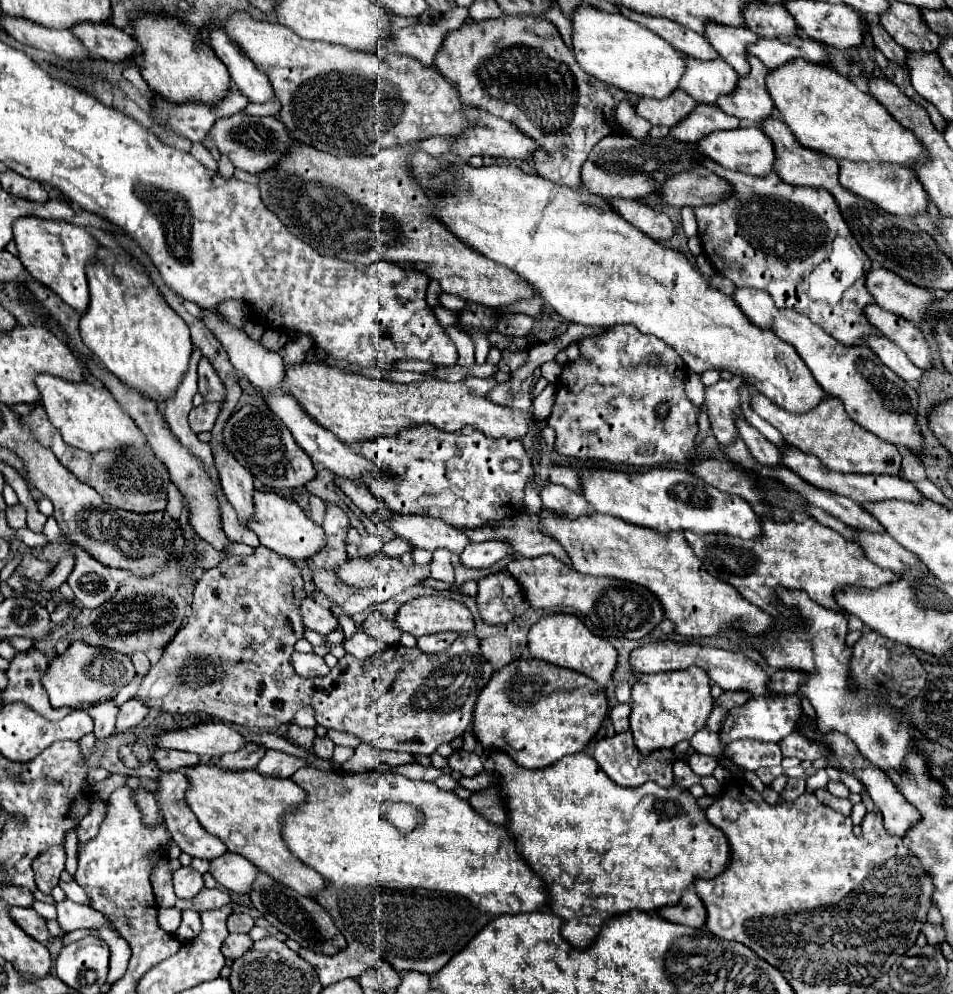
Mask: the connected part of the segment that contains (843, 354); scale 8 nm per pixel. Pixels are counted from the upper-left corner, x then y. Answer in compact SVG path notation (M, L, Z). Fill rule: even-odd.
M735 289L733 299L737 307L747 315L747 319L761 327L771 329L779 339L793 345L801 359L811 369L817 383L825 389L825 393L843 401L845 411L853 421L857 421L867 431L875 433L877 437L895 443L901 449L919 451L923 449L923 437L915 423L915 407L917 407L917 393L915 385L899 379L889 367L885 367L875 353L871 353L865 345L847 347L837 343L831 335L827 335L819 325L811 323L805 315L799 315L791 309L777 309L773 305L771 295L759 289Z

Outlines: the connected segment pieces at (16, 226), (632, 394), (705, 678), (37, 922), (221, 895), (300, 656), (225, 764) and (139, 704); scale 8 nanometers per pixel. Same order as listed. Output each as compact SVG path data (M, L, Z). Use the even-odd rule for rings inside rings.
M23 217L13 223L13 239L17 243L19 259L23 267L45 287L57 293L67 305L83 313L89 305L89 289L85 277L85 265L95 257L99 243L79 225L67 221Z
M619 325L611 327L609 333L603 333L601 339L581 341L579 351L579 359L575 359L573 363L569 361L557 379L555 405L547 419L547 425L557 431L555 449L561 455L603 461L603 465L625 463L635 467L657 467L667 463L687 463L689 459L695 459L697 453L701 453L701 449L695 447L695 435L699 431L699 407L693 405L683 391L687 367L673 347L669 347L661 339L655 339L653 335L641 333L637 327ZM651 357L657 357L661 365L651 365ZM663 401L671 405L665 421L655 415L657 405Z
M699 667L637 677L633 683L631 703L631 733L637 749L643 755L655 749L671 749L679 741L691 739L699 729L703 729L713 709L713 697L709 689L709 675Z
M9 907L9 913L11 913L11 919L27 933L31 935L33 939L37 939L39 943L47 945L47 939L49 939L49 931L47 931L47 925L45 925L45 919L41 915L37 915L33 909L29 907Z
M203 889L199 891L199 895L195 895L195 899L189 899L189 901L177 901L175 907L185 911L185 909L191 909L191 911L209 911L209 909L219 909L223 905L227 905L231 899L225 891L221 889Z
M295 651L291 661L299 669L299 675L303 675L303 677L323 677L329 673L329 667L323 661L323 657L315 655L315 653L297 653Z
M249 743L247 747L235 751L235 753L227 753L219 759L219 767L223 769L235 769L235 771L243 771L243 769L253 769L257 767L257 763L261 761L261 757L265 755L265 747L257 745L257 743Z
M139 697L125 701L117 715L117 731L127 731L139 725L147 717L147 713L149 713L149 707L143 701L139 701Z

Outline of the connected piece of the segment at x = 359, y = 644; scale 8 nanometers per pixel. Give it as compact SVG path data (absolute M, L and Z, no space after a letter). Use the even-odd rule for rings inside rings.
M355 631L349 639L343 641L343 647L349 655L353 655L357 659L367 659L367 657L373 657L377 651L385 649L387 645L383 641L371 637L365 631Z

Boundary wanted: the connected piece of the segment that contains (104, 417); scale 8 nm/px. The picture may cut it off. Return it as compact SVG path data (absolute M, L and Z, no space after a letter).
M49 373L37 375L35 385L41 393L39 405L45 407L49 421L59 429L67 445L73 445L89 453L97 453L101 449L121 449L129 445L135 445L139 449L147 447L147 439L139 431L139 427L119 407L119 403L113 399L113 395L105 387L97 387L87 381L81 381L81 383L65 381Z

